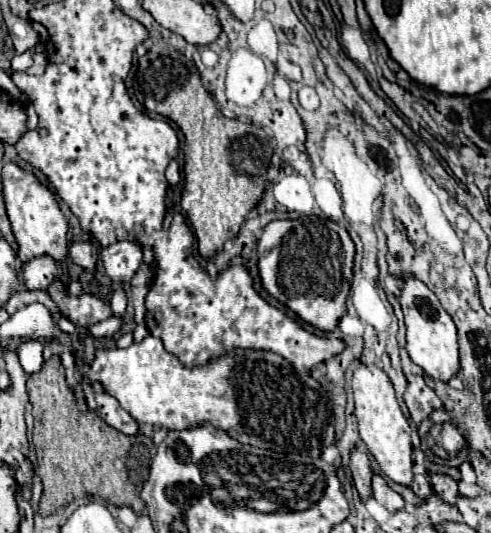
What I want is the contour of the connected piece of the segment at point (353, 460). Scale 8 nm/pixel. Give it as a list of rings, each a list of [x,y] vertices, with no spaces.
[[[351,450],[351,456],[349,456],[349,470],[351,470],[351,476],[353,476],[353,484],[359,492],[359,496],[363,500],[367,500],[371,496],[371,468],[369,468],[369,458],[365,452],[361,450]]]

